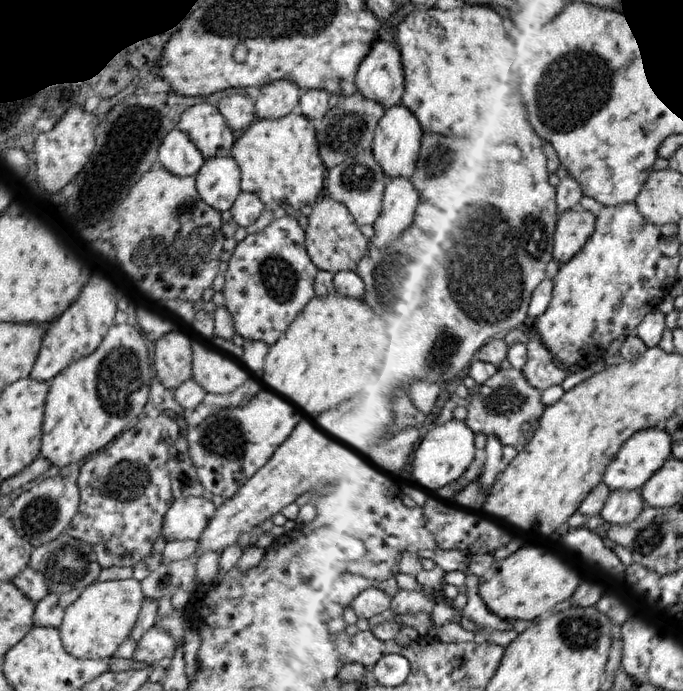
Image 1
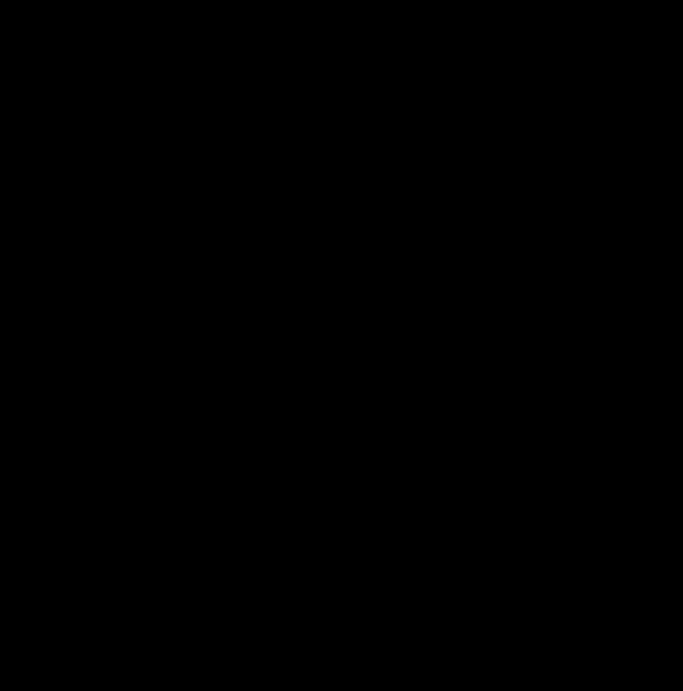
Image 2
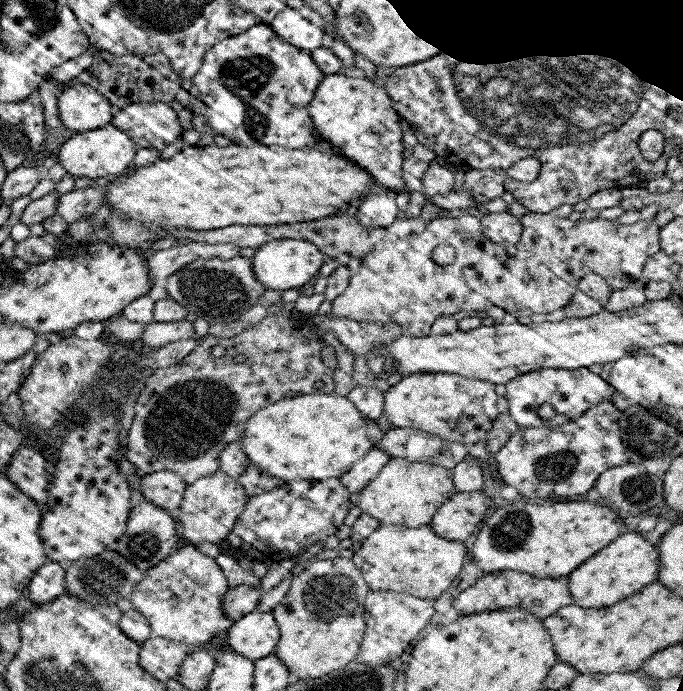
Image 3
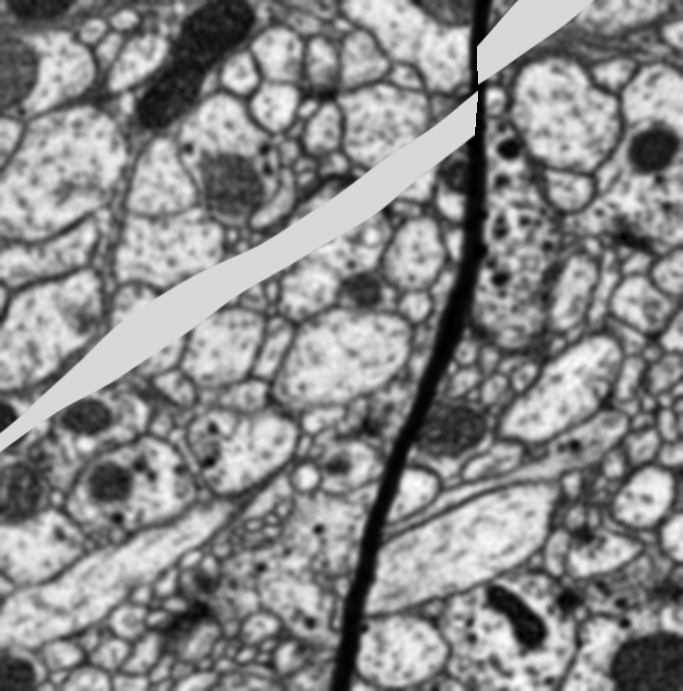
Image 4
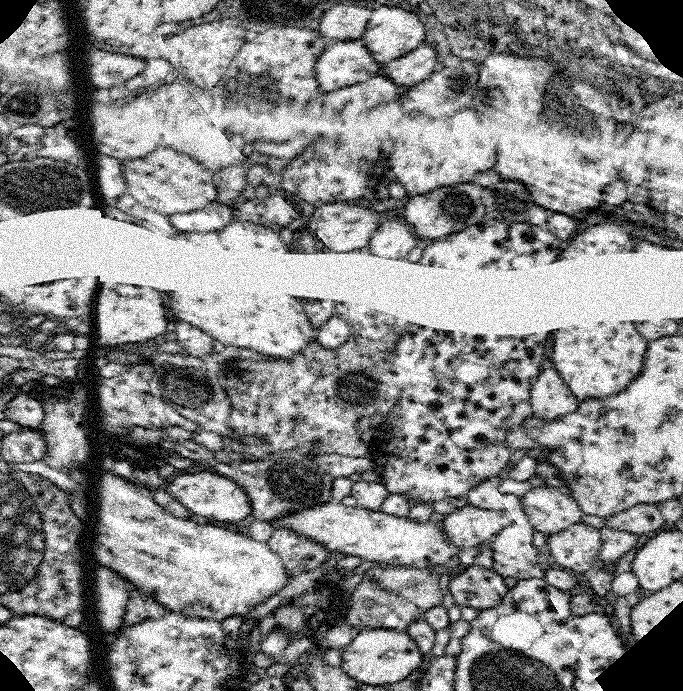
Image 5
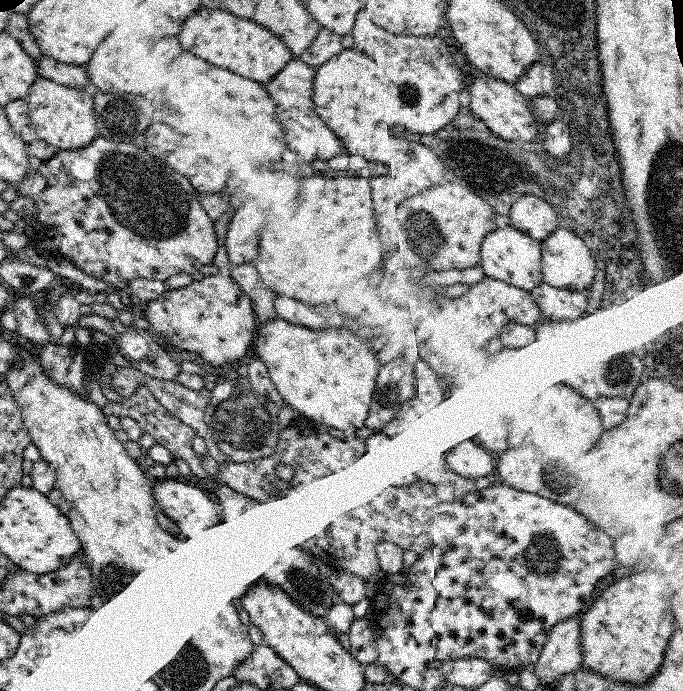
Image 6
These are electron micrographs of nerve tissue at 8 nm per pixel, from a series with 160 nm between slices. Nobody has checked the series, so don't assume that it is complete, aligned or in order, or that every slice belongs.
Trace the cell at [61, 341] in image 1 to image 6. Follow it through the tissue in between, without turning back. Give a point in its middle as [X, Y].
[291, 92]

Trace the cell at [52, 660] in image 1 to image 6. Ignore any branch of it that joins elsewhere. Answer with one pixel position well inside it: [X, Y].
[4, 74]

